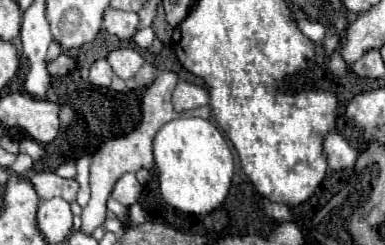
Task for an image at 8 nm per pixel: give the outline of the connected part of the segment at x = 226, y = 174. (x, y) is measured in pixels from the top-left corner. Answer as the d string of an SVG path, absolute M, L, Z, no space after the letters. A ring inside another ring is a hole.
M179 117L165 123L153 139L153 155L161 197L167 205L183 213L207 215L225 201L235 171L235 159L221 129L213 121Z

